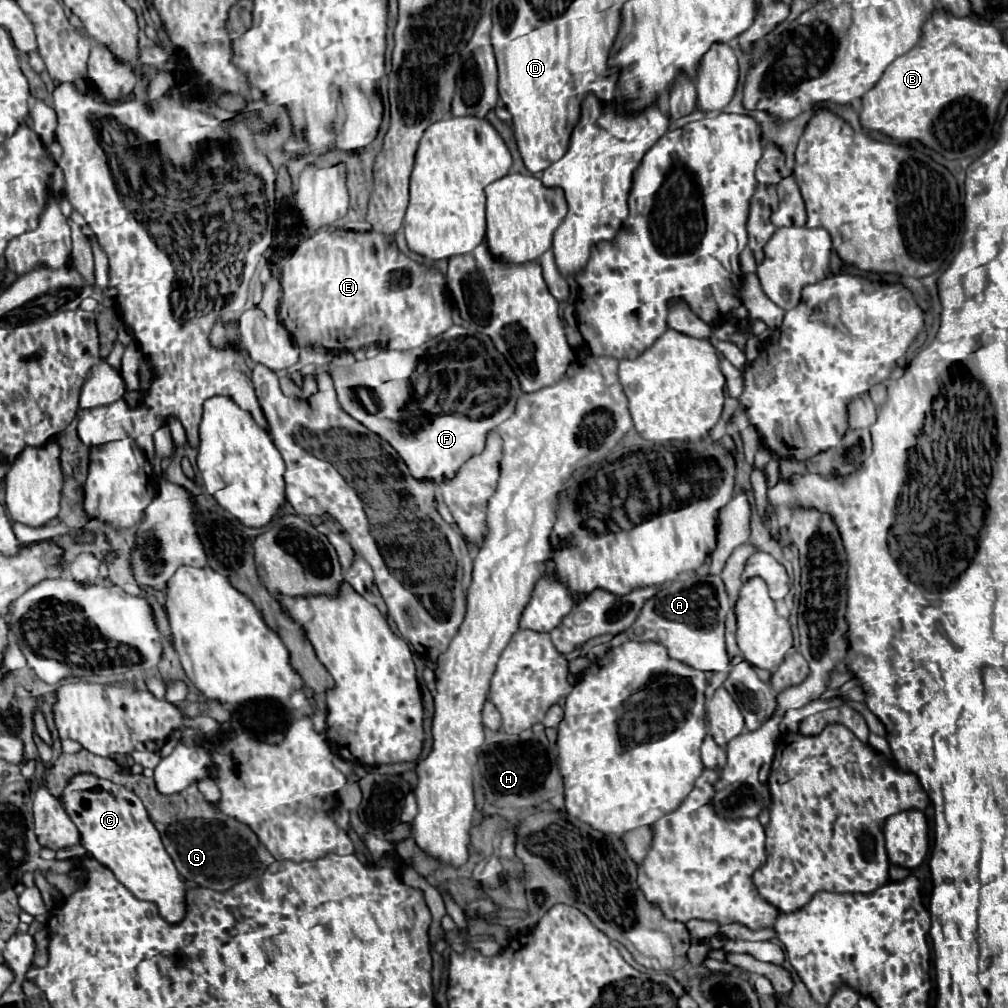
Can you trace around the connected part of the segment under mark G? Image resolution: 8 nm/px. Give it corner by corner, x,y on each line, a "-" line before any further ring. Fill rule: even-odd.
82,749
74,755
60,755
60,759
54,761
52,769
46,775
50,793
54,793
54,797
62,797
64,787
76,775
84,775
84,773
124,785
126,789
130,789
132,793
136,793
142,799
154,827
162,835
162,843
164,843
168,855
172,857
178,873
192,887
198,885
198,887
208,887
214,891
228,891
244,879
260,877
274,863
274,857
258,841
258,837
254,839
254,833
250,831
250,827
246,827
240,821
236,821
234,817
228,817
222,811
214,809
204,799
204,795
198,789
198,781
194,781
190,787
186,787
180,793
164,795
156,789
156,783
152,777
146,777
142,773
138,773
138,775
126,773
116,761

